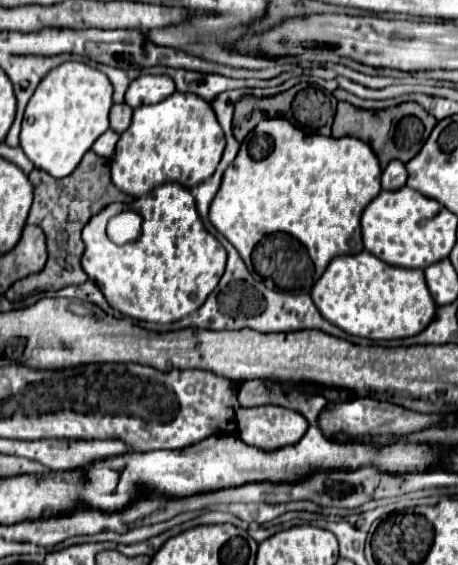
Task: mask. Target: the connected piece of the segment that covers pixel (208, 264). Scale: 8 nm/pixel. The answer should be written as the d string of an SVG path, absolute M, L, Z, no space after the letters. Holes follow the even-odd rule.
M173 182L155 188L145 198L137 198L131 204L117 202L117 204L103 208L83 228L83 244L85 244L85 252L81 256L81 266L83 266L85 274L89 276L89 280L99 286L99 290L103 292L103 296L111 304L111 308L119 310L121 314L125 314L133 320L143 320L143 322L167 324L167 322L177 322L177 320L185 318L187 314L195 312L219 284L219 280L225 272L225 262L227 262L225 248L217 242L215 236L211 236L203 228L199 214L195 210L195 200L193 200L191 192L185 186L173 184ZM127 206L143 218L143 232L137 240L133 240L125 246L117 246L115 242L111 242L107 238L105 228L107 228L109 218L127 210Z

